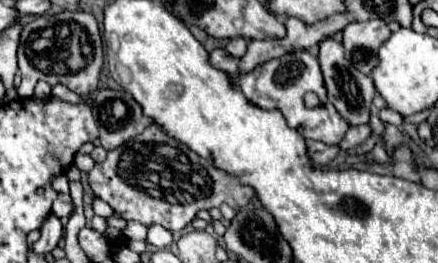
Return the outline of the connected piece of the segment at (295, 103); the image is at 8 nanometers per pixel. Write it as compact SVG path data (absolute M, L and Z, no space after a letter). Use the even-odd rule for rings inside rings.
M288 53L278 59L270 59L266 63L258 65L258 69L244 73L238 79L238 87L242 89L246 99L250 99L254 105L258 105L262 109L280 109L284 119L288 121L288 125L294 127L296 131L300 131L300 135L306 139L316 139L322 143L340 143L340 139L346 135L346 131L350 127L348 121L334 109L334 105L330 105L330 101L326 97L326 85L324 85L316 57L314 57L314 61L306 61L306 63L300 61L294 53ZM306 93L316 93L320 99L320 105L312 107L312 109L306 107L304 105Z

